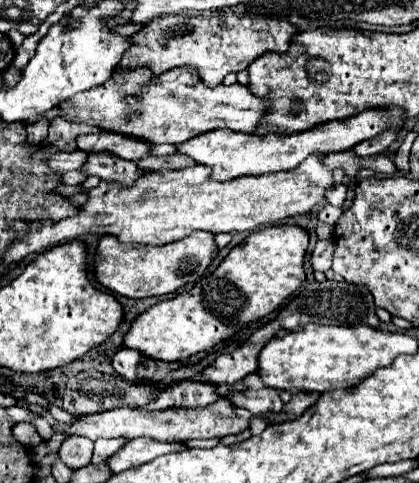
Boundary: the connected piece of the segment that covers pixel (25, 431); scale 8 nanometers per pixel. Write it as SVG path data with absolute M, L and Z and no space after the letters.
M16 424L14 426L14 438L24 444L26 448L32 448L32 446L38 446L42 442L38 430L32 426L32 424Z

